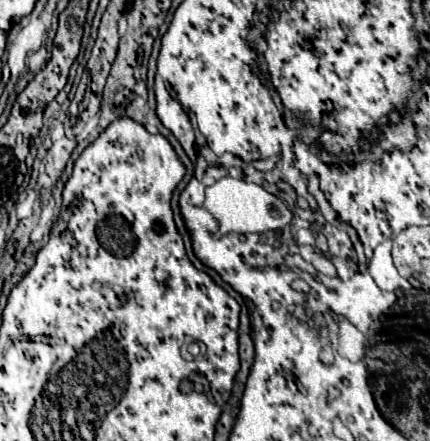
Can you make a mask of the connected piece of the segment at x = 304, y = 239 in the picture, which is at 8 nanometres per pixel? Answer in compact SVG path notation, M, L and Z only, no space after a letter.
M301 229L294 236L294 240L298 245L316 246L316 234L312 229Z

